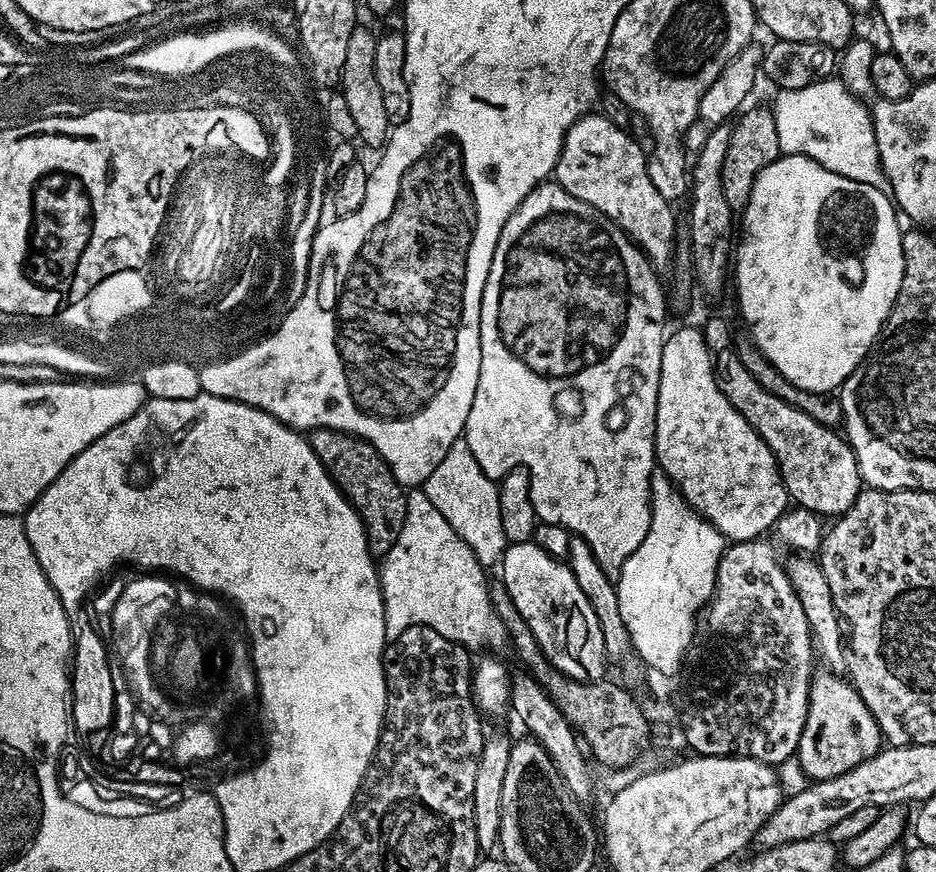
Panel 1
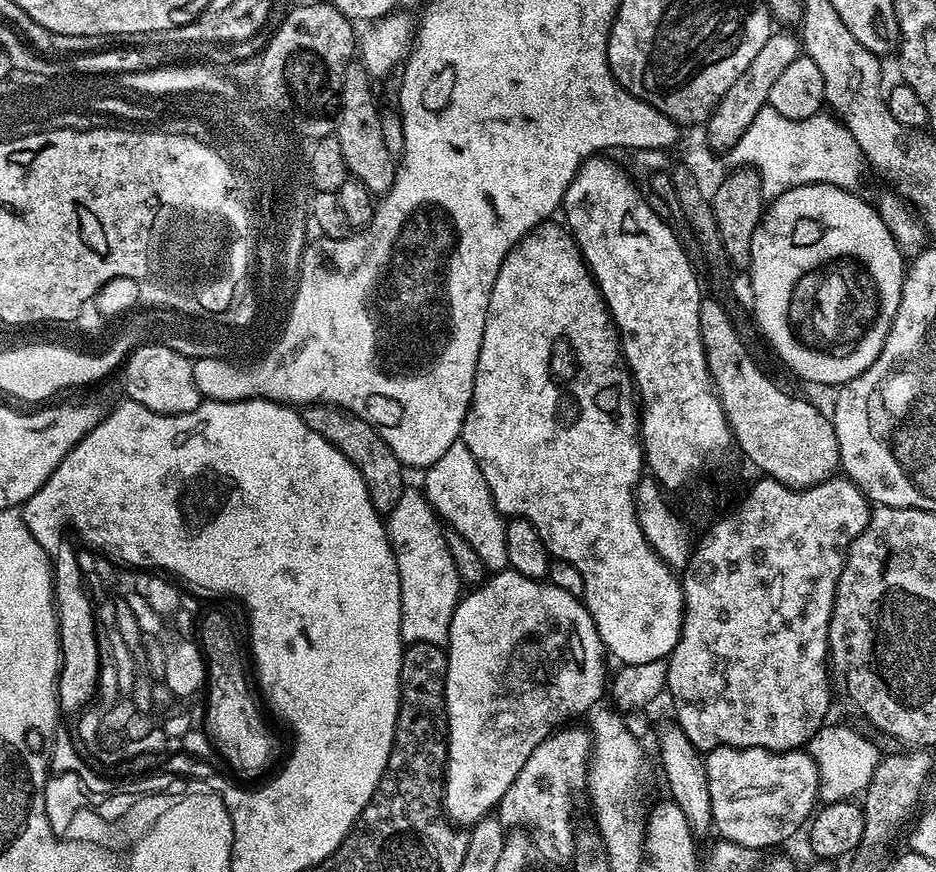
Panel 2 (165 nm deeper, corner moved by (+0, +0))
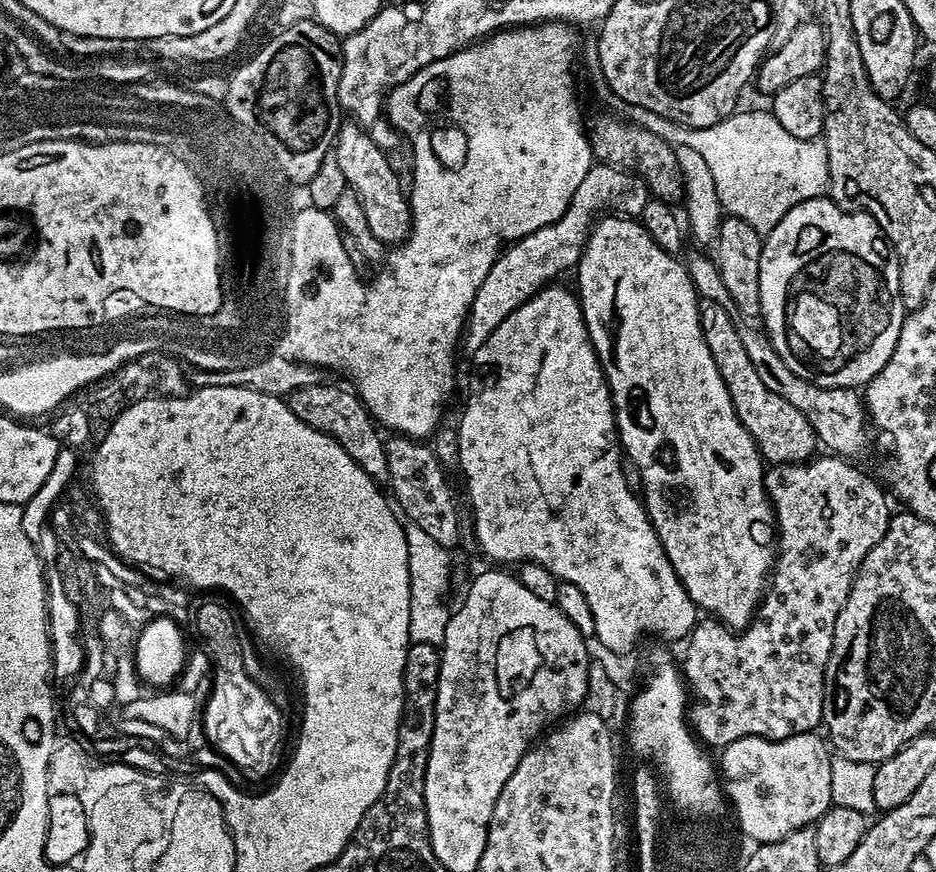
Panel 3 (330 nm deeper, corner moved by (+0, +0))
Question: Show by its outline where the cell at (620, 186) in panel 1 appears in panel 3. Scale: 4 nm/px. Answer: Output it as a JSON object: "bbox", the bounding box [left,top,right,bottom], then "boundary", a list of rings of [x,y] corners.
{"bbox":[574,214,774,630],"boundary":[[[604,214],[591,225],[580,254],[580,261],[574,268],[576,273],[575,287],[578,289],[580,308],[584,312],[584,321],[592,339],[592,345],[600,364],[604,367],[604,377],[608,380],[608,388],[612,391],[612,407],[616,413],[616,430],[620,437],[623,451],[627,459],[638,466],[642,478],[642,503],[648,511],[648,520],[654,526],[658,538],[664,547],[666,558],[670,558],[670,566],[674,566],[674,574],[682,582],[682,586],[696,603],[697,609],[704,608],[709,617],[715,618],[727,628],[743,630],[748,627],[770,580],[774,568],[774,548],[768,543],[774,540],[774,513],[772,501],[768,499],[768,491],[764,489],[765,461],[750,438],[748,431],[737,418],[734,406],[730,402],[730,394],[722,382],[722,374],[718,374],[718,366],[714,366],[714,358],[710,358],[710,346],[706,346],[704,327],[698,318],[698,295],[691,282],[691,276],[685,265],[675,255],[658,246],[636,218],[624,215]]]}

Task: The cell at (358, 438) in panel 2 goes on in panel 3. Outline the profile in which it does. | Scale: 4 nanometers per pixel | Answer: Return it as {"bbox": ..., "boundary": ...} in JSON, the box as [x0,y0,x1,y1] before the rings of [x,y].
{"bbox":[286,382,388,481],"boundary":[[[323,382],[302,386],[300,389],[289,391],[287,395],[286,407],[294,414],[294,418],[306,422],[311,428],[326,434],[332,440],[337,440],[342,446],[342,450],[346,450],[346,454],[350,454],[350,458],[354,458],[357,466],[371,480],[387,481],[388,459],[384,453],[385,437],[351,387],[339,388],[336,384]]]}

